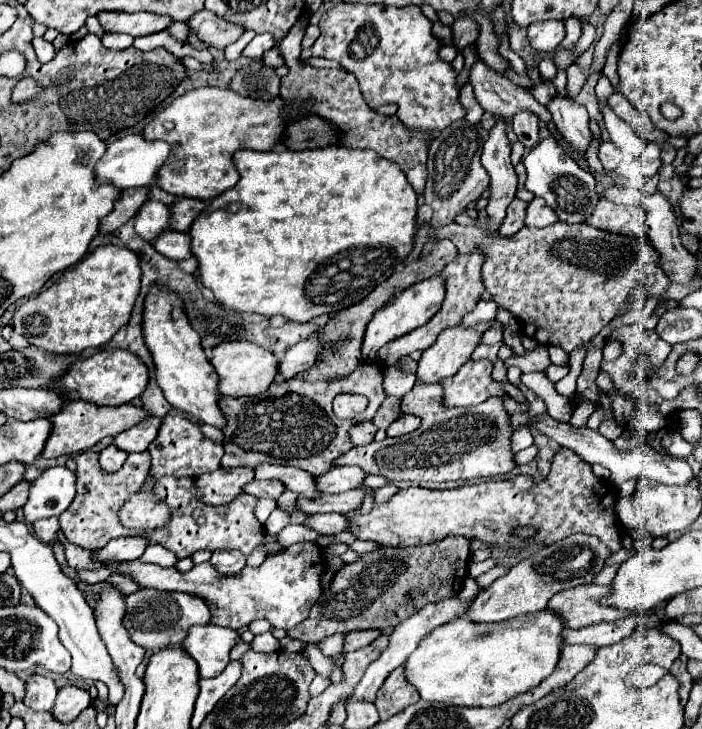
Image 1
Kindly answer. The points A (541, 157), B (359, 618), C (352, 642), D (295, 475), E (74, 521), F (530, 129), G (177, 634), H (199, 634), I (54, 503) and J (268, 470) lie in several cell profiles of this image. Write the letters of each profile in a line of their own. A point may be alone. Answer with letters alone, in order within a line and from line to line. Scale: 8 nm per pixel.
A
B
C
D J
E
F
G
H
I

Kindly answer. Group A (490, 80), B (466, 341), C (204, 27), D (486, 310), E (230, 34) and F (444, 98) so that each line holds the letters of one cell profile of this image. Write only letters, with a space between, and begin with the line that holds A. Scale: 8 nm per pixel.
A
B
C E
D
F

